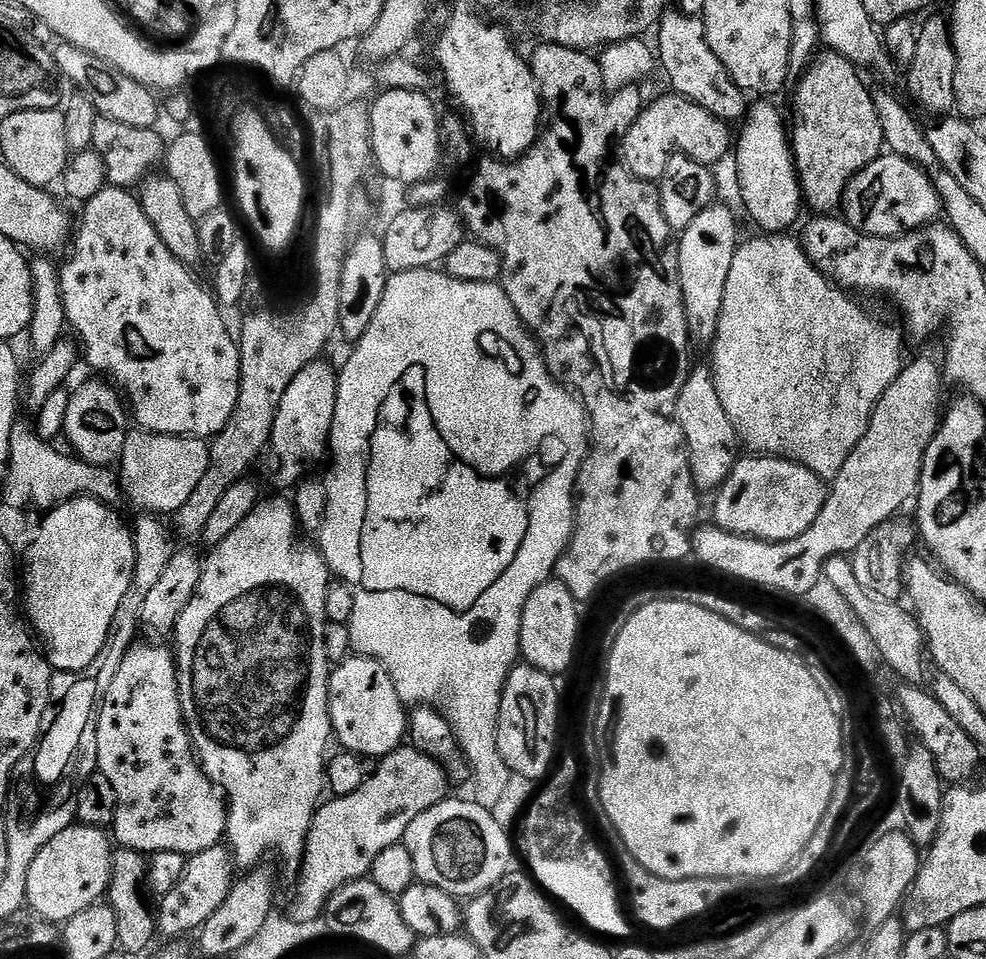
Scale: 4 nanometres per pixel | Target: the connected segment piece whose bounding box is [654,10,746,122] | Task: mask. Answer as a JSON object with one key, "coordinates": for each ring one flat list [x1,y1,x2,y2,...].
{"coordinates":[[679,10,665,11,655,29,656,44,654,52,658,57,658,64,664,67,668,80,672,83,671,91,677,96,684,96,690,102,702,106,710,114,725,122,737,122,745,119,745,93,726,74,722,62,710,50,703,19,695,16,685,16]]}

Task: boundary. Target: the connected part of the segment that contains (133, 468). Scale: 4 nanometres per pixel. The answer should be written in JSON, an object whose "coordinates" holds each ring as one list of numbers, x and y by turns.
{"coordinates":[[136,430,129,435,124,455,118,464,118,479,126,500,144,514,175,512,194,494,194,486,206,474,210,454,209,441,194,436,157,436,154,432]]}

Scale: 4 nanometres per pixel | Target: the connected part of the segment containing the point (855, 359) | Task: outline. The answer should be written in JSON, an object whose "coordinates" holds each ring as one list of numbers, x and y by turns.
{"coordinates":[[760,234,757,240,748,240,737,247,734,254,734,263,730,266,730,278,726,278,726,294,722,298,722,314,716,327,716,339,711,345,712,361,710,367,712,377,716,383,718,394,722,398,722,406,730,414,732,423,736,426,736,435,739,443,744,444,756,454,765,456,779,456,782,460,792,460,795,464,806,466,816,476,825,482,836,479,836,475,842,470,846,458,862,442,866,430,870,426,872,416,876,412,878,402,882,394,886,394,886,386,898,378,898,374,906,363,906,355,900,349,901,329,871,316,856,300,851,300,849,293,839,284,810,262,810,258,804,252,799,239,792,234]]}

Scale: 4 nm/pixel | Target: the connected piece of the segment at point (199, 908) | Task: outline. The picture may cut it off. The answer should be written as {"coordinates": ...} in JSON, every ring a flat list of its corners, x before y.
{"coordinates":[[223,843,201,852,193,852,188,857,188,865,182,874,182,882,170,890,170,894,158,900,158,932,161,937,184,938,187,932,195,933,204,927,205,922,226,902,234,883,234,861,232,853]]}

